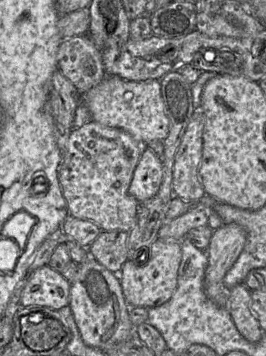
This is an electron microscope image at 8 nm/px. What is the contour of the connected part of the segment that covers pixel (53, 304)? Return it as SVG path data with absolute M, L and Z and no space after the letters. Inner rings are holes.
M49 265L41 266L26 276L20 297L21 306L46 306L54 310L69 305L69 283Z

